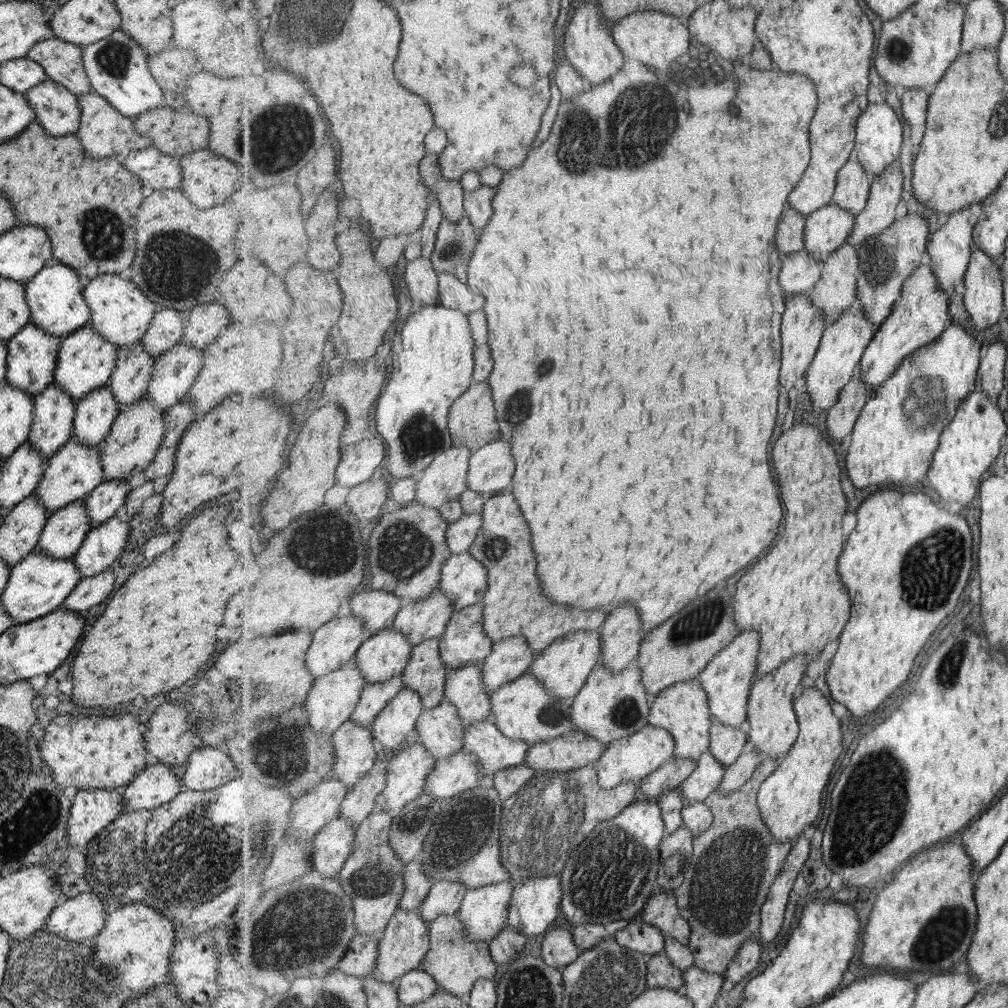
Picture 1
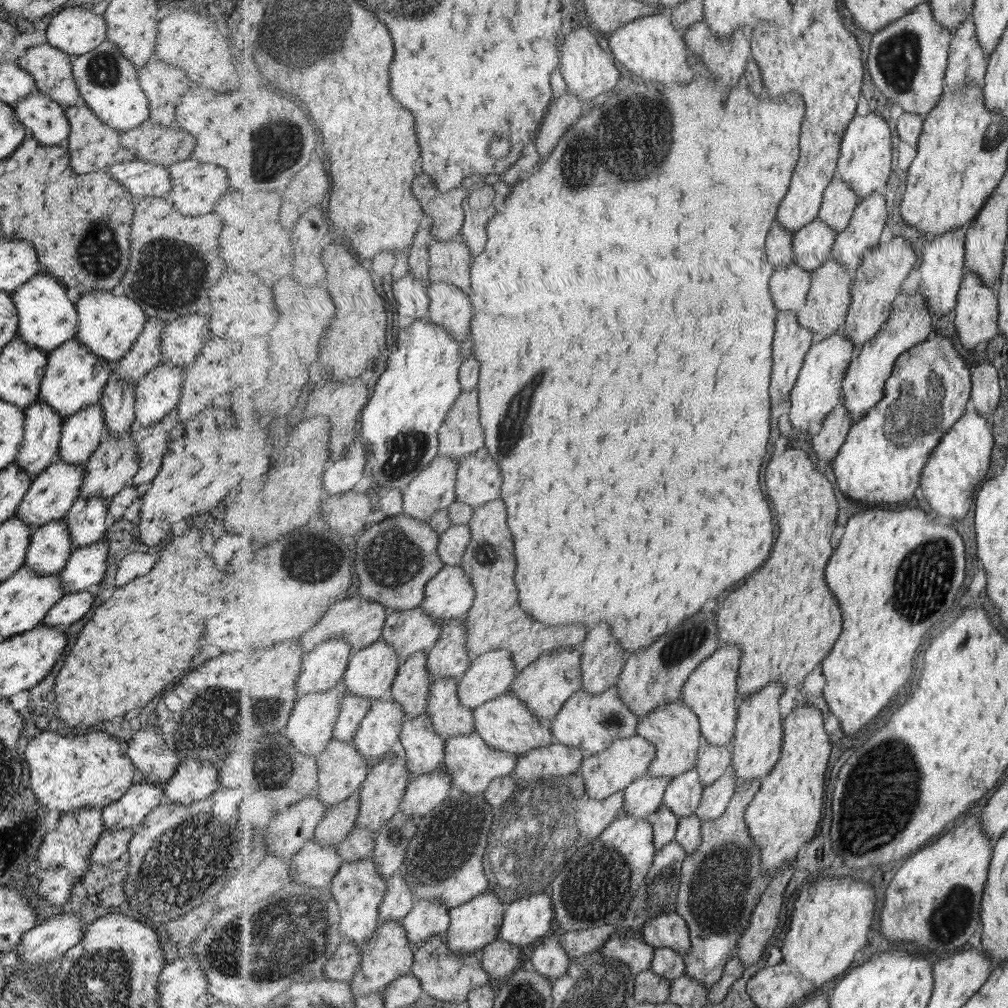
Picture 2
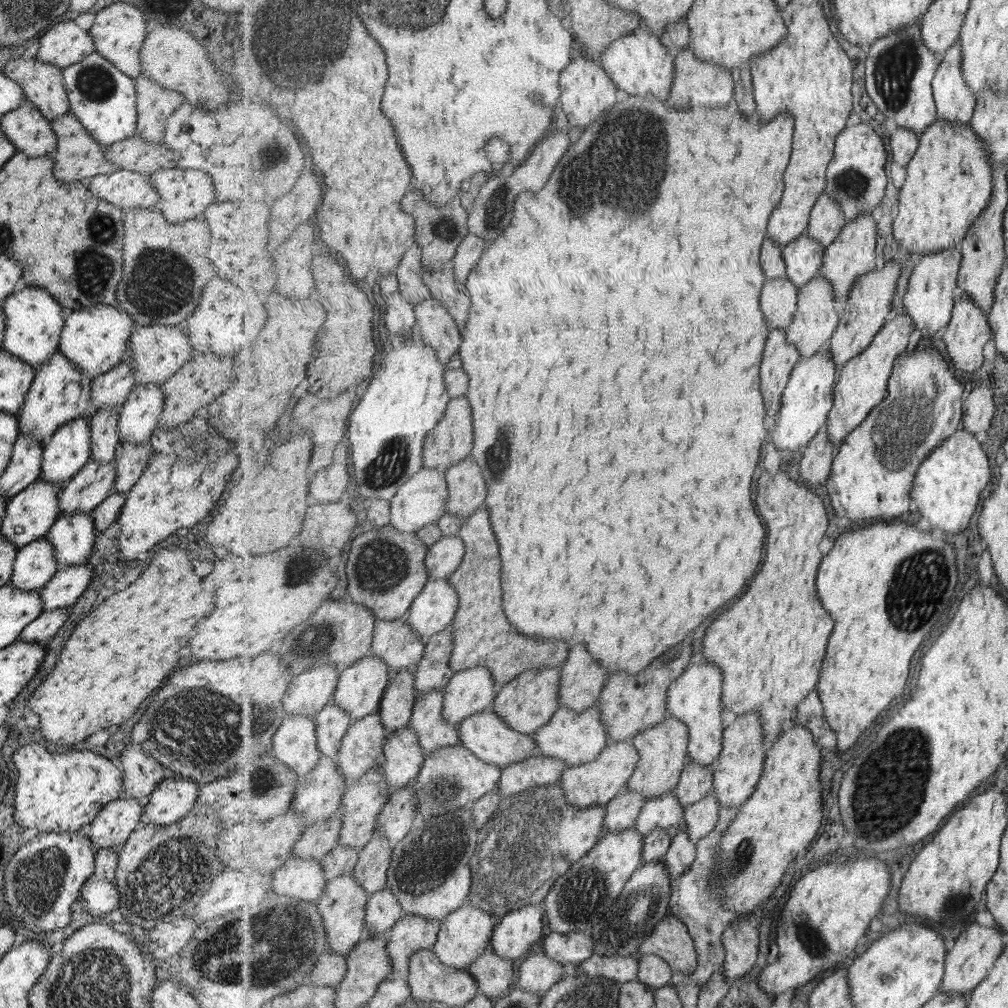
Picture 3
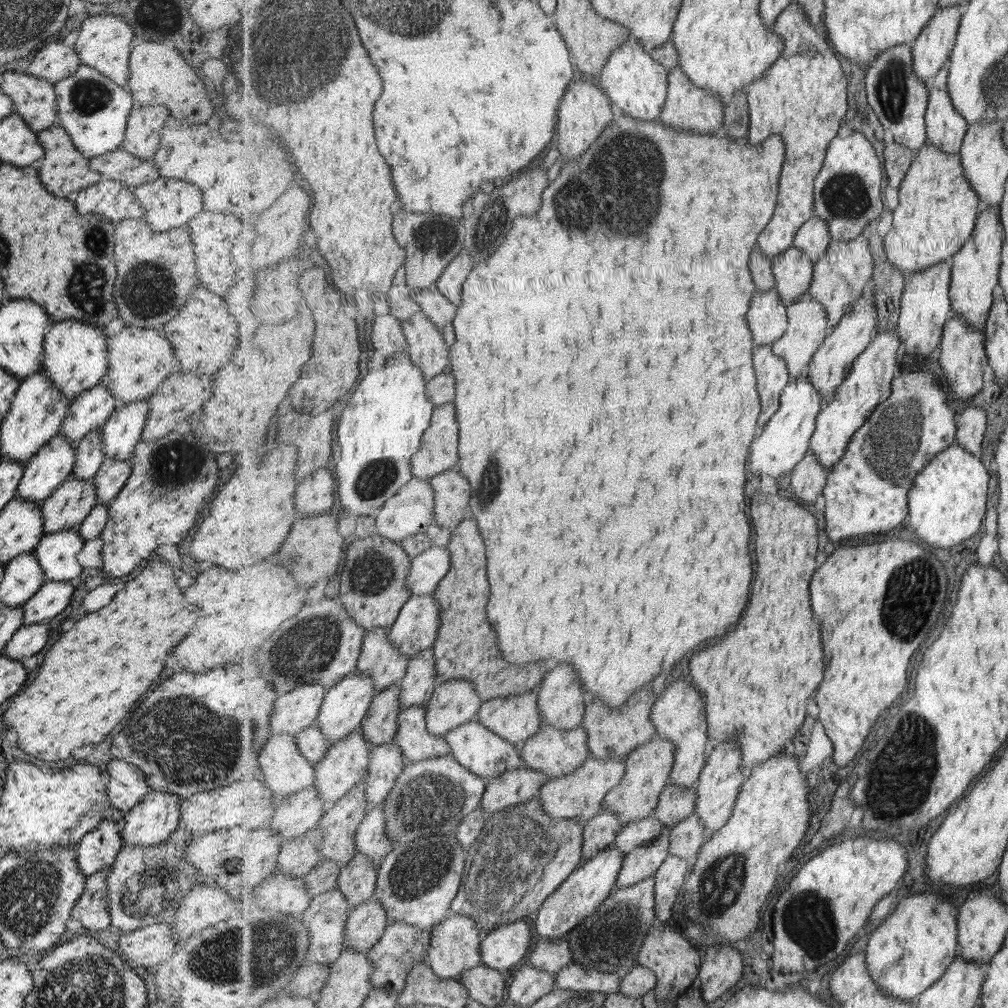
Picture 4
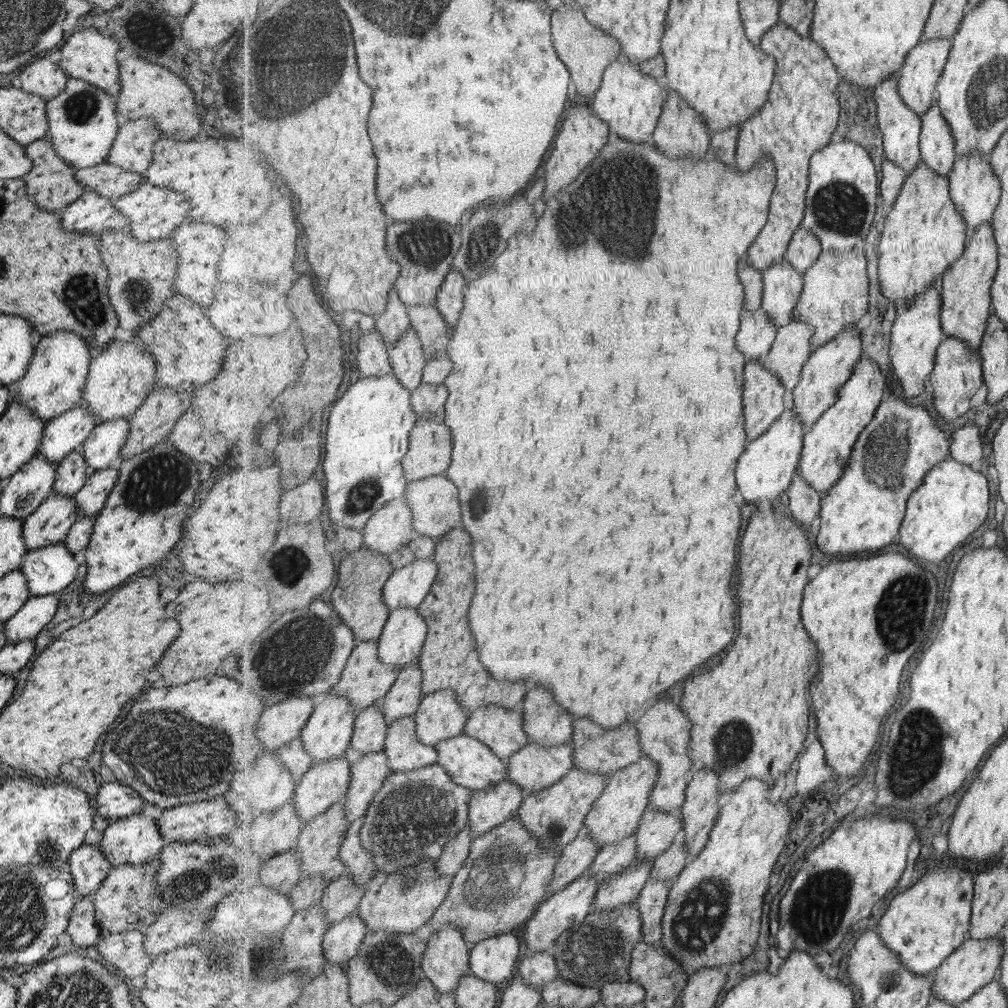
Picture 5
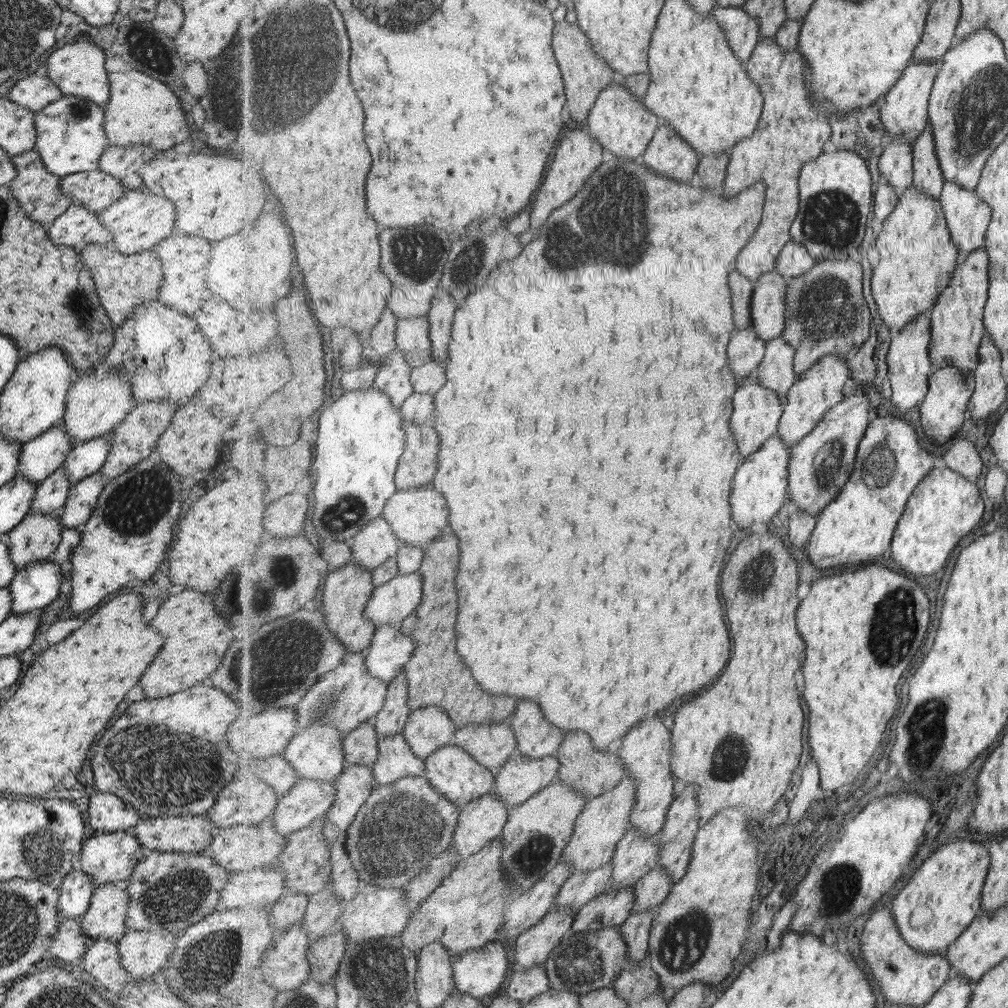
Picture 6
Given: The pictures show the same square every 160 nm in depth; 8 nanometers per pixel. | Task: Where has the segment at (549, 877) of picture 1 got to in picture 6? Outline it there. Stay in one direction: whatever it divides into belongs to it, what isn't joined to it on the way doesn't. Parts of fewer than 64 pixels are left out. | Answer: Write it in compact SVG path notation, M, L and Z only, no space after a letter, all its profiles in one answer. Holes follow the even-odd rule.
M495 939L455 959L453 968L456 991L481 999L497 992L507 980L509 950L503 941Z

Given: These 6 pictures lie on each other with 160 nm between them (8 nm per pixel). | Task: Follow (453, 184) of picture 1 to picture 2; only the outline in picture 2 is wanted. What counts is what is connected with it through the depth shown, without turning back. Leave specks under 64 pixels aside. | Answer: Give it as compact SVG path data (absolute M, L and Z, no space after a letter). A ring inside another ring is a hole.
M420 169L413 183L414 196L422 202L427 218L433 218L433 238L446 243L458 241L466 221L465 191L440 191L433 177Z

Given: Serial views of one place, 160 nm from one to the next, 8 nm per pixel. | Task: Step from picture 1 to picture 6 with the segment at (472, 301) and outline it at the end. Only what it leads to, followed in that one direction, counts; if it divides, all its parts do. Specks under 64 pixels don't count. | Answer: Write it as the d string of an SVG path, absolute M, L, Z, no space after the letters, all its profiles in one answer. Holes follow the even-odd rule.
M401 350L391 353L381 364L374 385L390 394L395 406L399 408L414 393L411 384L412 366L406 357Z

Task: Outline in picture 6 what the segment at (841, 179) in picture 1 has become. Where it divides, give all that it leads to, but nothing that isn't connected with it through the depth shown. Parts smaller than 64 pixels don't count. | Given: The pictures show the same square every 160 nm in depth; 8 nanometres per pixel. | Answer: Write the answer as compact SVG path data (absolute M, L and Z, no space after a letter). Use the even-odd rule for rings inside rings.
M790 241L781 252L776 269L785 280L794 281L809 273L817 261L799 242Z

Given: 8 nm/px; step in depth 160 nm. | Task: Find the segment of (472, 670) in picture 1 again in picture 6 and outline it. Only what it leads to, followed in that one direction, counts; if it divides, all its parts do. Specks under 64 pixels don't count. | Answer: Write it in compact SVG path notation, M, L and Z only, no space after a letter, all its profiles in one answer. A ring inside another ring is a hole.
M403 734L380 740L380 758L373 766L377 785L394 785L402 777L425 776L426 760L419 758Z

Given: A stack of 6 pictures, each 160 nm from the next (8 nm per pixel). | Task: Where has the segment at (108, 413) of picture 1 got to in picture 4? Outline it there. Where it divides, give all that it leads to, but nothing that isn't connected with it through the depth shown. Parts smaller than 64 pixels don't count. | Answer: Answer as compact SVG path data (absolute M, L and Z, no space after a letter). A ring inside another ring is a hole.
M63 435L50 438L25 462L14 497L41 503L71 476L75 449Z

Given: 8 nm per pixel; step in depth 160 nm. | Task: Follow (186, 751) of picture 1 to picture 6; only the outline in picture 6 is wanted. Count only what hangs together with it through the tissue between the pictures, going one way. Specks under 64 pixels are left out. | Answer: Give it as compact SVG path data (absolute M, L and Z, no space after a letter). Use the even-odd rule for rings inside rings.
M105 792L89 798L87 822L95 833L129 831L142 817L129 804Z

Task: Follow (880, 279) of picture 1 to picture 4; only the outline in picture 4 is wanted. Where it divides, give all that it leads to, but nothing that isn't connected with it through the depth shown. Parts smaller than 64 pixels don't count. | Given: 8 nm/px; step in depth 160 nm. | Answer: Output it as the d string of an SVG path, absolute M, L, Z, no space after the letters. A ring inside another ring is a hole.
M860 298L851 306L851 310L841 319L841 322L829 333L825 342L819 347L810 364L810 372L808 373L809 382L821 391L824 398L824 406L826 407L831 400L837 387L845 382L848 378L849 371L852 369L853 363L857 357L872 344L872 340L878 332L879 308L875 304L876 298Z

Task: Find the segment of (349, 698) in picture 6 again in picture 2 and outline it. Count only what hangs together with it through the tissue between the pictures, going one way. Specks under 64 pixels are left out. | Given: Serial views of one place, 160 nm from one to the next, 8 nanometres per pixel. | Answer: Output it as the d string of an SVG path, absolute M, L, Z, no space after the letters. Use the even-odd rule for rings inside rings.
M423 607L389 612L382 638L397 649L403 665L412 654L435 648L442 625Z

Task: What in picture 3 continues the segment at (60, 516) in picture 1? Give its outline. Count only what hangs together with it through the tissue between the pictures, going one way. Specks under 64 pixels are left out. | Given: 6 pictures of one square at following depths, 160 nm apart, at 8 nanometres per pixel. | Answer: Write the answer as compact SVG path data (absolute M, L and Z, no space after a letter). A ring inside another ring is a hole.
M43 535L18 549L7 585L14 589L37 591L51 580L58 567L54 550Z

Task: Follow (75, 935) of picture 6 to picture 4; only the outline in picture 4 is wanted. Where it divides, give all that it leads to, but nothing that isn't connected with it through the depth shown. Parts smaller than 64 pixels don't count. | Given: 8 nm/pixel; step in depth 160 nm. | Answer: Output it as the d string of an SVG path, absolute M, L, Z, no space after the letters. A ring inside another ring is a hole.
M95 872L93 876L87 876L83 892L71 909L71 916L81 923L81 931L89 934L102 932L110 924L106 874Z

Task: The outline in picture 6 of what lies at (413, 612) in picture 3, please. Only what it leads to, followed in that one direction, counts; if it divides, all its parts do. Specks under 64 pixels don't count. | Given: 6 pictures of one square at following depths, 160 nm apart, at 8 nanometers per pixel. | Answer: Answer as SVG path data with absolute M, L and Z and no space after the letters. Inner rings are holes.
M401 626L378 627L372 645L366 651L369 672L389 684L397 675L405 672L417 645L412 636L401 631Z

